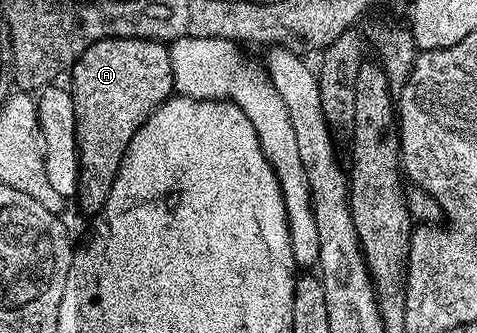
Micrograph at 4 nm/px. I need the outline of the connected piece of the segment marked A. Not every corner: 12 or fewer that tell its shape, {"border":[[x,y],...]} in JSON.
{"border":[[103,39],[73,65],[79,183],[101,212],[174,96],[169,45]]}

